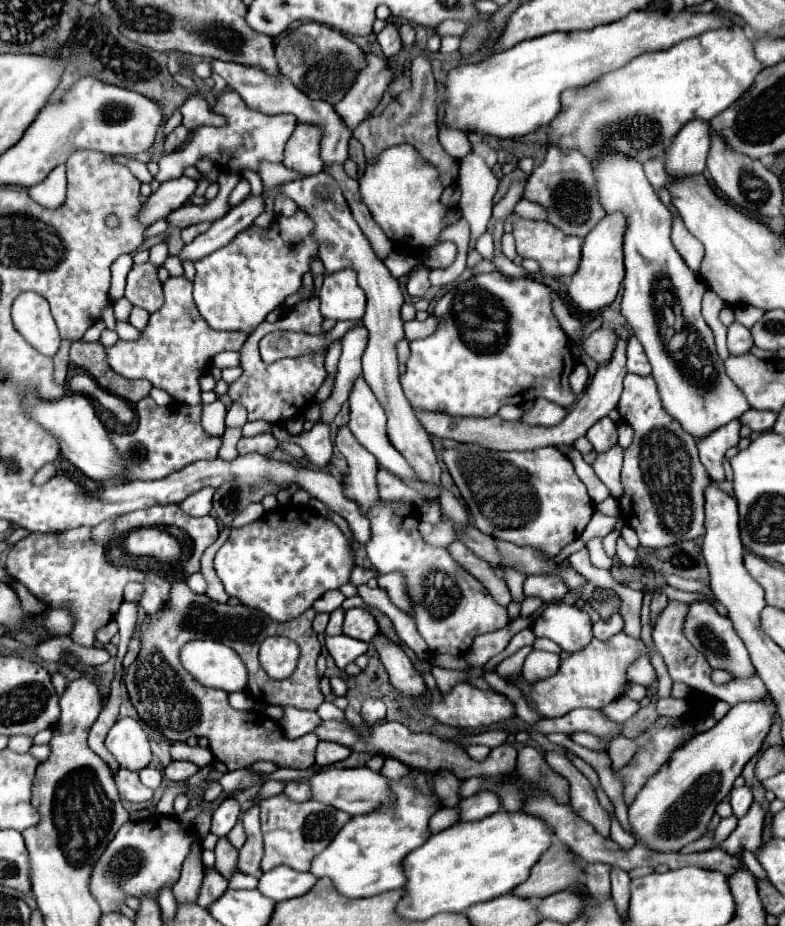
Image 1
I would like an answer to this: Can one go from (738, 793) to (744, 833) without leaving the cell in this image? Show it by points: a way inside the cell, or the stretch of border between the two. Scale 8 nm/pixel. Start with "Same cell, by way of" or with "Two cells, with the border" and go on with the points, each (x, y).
Two cells, with the border (738, 819), (743, 818), (743, 816), (747, 814), (749, 808), (751, 807), (751, 804), (754, 802)

